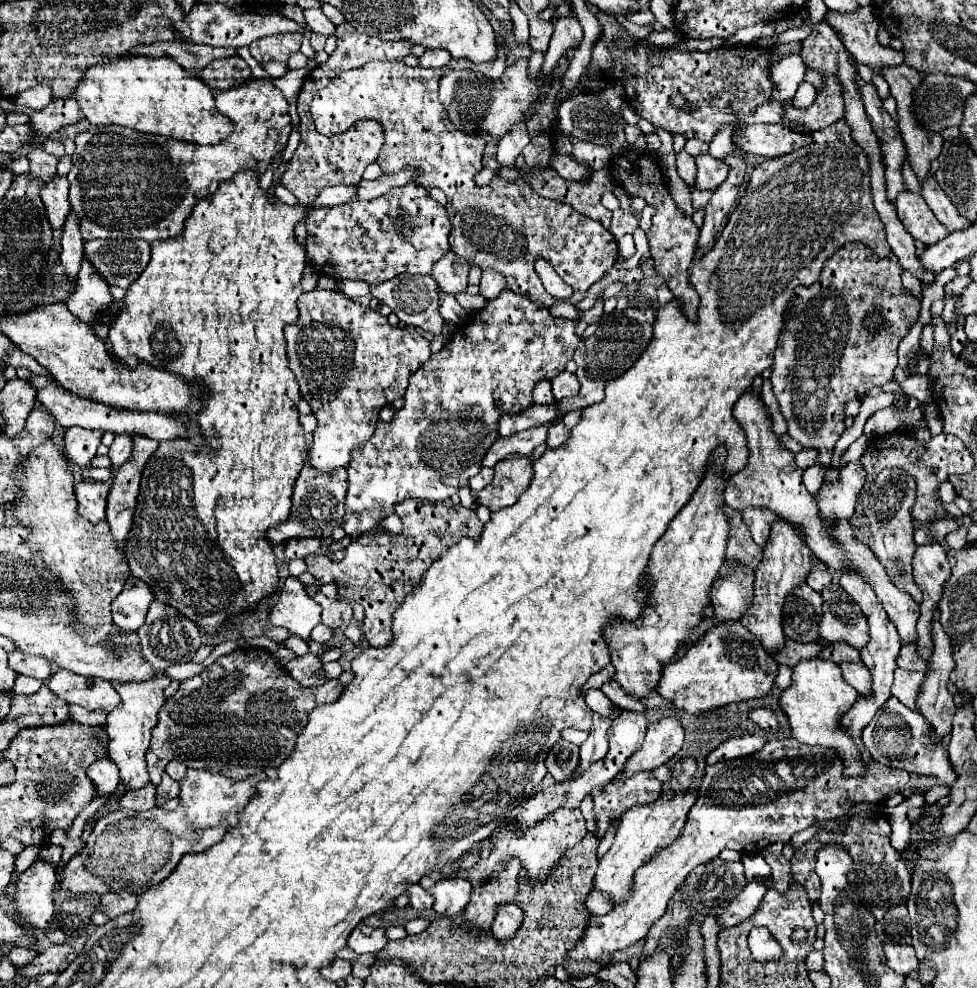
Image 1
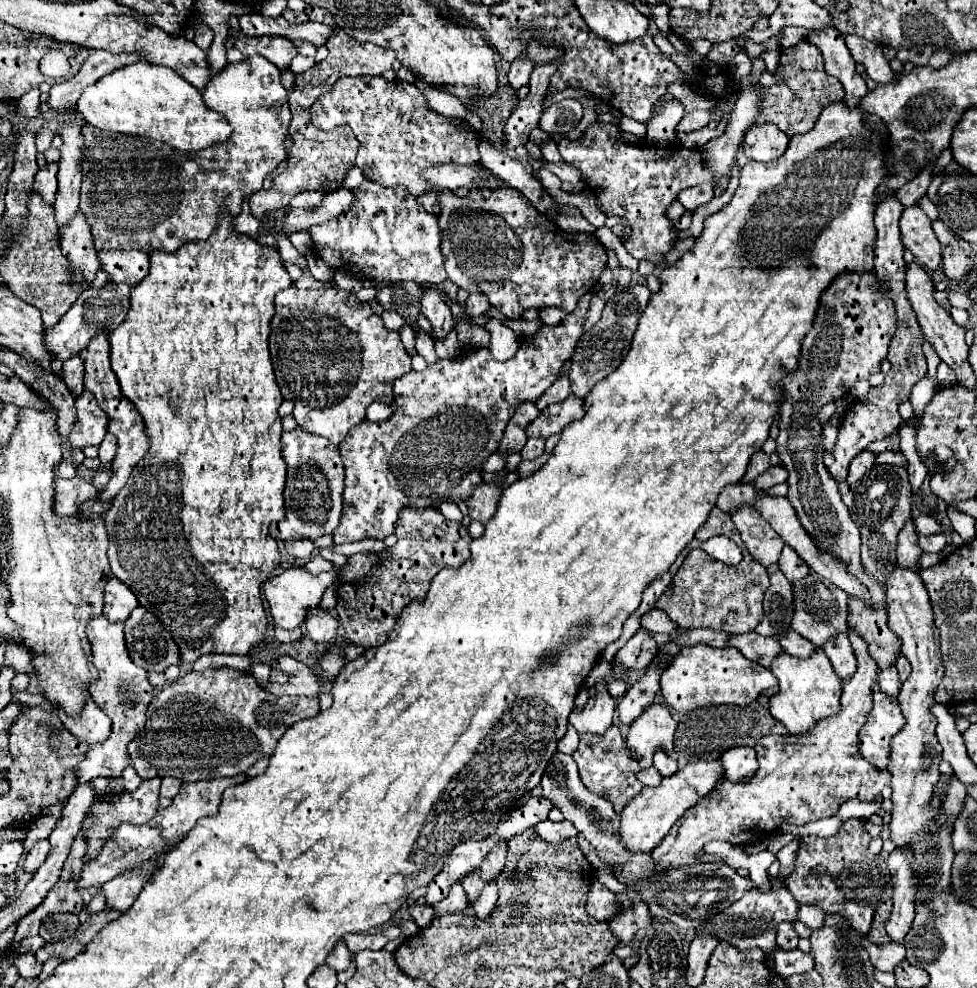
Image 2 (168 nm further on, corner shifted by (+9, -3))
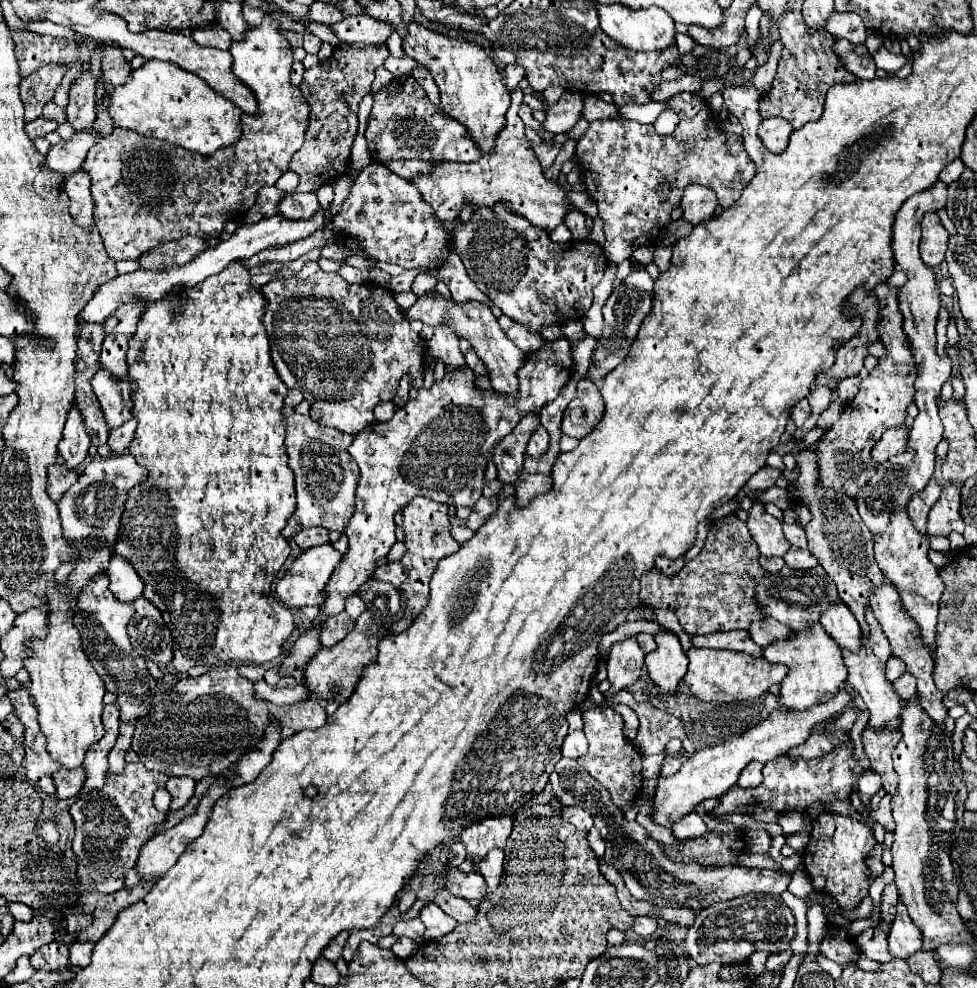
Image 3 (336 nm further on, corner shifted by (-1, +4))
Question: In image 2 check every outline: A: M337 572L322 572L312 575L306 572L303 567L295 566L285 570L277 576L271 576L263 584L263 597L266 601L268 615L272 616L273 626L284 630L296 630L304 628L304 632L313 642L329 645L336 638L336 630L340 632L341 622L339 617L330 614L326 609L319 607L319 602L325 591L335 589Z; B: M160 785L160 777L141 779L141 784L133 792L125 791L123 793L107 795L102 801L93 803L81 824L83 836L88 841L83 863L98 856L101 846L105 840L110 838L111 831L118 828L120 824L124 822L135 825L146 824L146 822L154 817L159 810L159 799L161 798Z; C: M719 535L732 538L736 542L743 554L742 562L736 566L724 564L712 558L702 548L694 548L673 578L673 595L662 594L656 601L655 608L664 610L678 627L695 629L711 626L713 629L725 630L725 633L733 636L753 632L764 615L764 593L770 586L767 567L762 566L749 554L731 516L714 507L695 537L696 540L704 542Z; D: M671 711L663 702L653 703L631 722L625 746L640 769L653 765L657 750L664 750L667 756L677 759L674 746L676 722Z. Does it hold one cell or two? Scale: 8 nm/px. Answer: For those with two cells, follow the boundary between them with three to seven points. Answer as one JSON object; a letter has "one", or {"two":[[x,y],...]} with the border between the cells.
{"A":{"two":[[318,606],[315,605],[306,612],[306,617],[302,624],[303,627]]},"B":"one","C":"one","D":"one"}

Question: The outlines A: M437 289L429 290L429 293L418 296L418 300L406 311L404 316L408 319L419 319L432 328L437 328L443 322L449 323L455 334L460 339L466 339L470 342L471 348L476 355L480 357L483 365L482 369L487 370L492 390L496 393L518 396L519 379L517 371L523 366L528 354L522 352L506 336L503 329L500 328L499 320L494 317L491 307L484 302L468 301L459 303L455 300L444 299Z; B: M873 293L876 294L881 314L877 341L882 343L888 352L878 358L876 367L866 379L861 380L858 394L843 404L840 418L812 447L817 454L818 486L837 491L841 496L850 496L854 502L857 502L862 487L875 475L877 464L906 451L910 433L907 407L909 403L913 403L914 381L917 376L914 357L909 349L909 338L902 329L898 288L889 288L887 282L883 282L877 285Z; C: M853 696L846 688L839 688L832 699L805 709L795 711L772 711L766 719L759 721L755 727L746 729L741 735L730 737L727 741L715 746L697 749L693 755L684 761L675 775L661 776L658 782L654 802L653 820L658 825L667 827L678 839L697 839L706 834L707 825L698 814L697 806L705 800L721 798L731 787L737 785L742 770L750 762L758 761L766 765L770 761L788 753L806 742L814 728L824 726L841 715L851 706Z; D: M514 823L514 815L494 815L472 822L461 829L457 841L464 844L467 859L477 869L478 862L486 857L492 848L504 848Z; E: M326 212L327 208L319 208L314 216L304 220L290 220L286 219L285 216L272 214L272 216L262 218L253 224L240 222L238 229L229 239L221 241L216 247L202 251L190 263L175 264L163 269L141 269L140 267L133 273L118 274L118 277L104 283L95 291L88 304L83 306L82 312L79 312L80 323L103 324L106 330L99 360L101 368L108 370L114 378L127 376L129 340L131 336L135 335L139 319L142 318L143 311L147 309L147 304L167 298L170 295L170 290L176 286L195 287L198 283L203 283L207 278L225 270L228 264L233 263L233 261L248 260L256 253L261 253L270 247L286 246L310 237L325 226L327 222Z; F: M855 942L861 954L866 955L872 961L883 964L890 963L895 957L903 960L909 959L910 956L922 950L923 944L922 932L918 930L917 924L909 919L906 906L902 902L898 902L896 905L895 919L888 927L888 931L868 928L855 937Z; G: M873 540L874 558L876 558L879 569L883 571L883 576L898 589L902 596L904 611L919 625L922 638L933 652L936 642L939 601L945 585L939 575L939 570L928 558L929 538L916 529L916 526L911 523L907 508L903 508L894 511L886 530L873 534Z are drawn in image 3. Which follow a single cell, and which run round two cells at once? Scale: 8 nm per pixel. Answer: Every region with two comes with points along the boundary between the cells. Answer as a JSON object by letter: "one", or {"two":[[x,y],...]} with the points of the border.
{"A":"one","B":{"two":[[907,423],[890,426],[877,440],[870,452],[871,457],[877,463]]},"C":{"two":[[694,810],[678,818],[669,827],[670,829]]},"D":"one","E":{"two":[[147,303],[140,300],[124,302],[102,323]]},"F":{"two":[[887,931],[887,948],[892,958]]},"G":"one"}

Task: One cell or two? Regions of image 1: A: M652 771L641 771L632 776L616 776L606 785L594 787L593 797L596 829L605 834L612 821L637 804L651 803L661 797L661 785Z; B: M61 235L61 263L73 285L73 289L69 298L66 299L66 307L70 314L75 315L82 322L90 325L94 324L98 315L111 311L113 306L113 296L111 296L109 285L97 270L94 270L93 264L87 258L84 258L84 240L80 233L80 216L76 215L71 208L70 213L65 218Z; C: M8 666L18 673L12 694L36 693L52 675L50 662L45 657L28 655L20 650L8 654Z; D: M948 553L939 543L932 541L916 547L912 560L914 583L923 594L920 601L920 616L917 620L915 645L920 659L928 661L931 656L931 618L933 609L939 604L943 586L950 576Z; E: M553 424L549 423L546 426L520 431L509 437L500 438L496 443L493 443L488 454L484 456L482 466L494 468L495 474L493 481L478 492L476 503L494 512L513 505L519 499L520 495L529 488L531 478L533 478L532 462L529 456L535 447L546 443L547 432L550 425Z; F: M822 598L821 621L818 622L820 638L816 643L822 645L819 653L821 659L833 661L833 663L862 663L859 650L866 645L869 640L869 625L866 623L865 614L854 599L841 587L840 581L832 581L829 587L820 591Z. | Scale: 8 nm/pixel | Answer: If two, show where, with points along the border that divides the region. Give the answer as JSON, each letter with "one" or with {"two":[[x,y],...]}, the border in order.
{"A":"one","B":{"two":[[83,258],[80,260],[80,266],[77,269],[73,285]]},"C":{"two":[[18,674],[33,676],[44,683]]},"D":"one","E":{"two":[[528,456],[511,453],[503,458],[494,468]]},"F":{"two":[[820,638],[831,641],[844,641],[858,650]]}}

